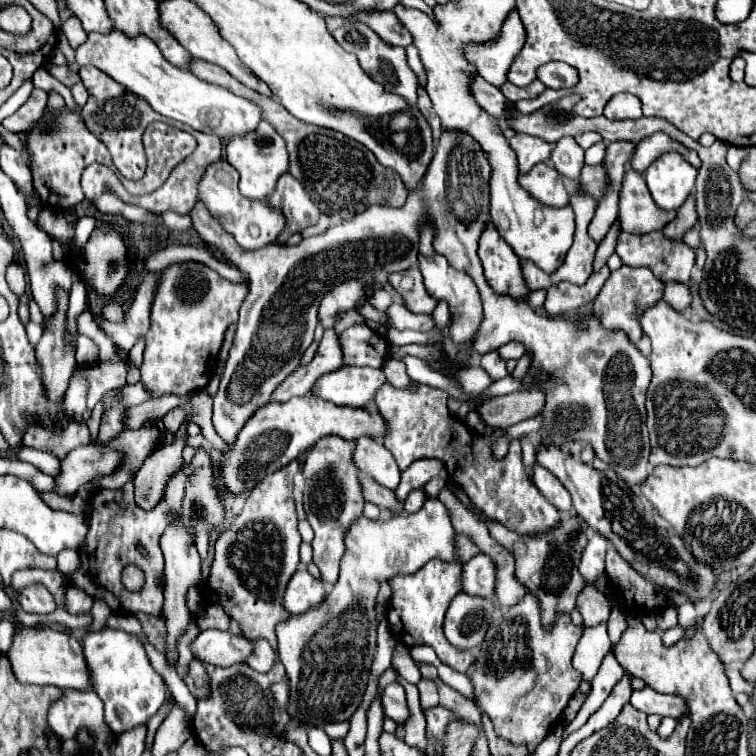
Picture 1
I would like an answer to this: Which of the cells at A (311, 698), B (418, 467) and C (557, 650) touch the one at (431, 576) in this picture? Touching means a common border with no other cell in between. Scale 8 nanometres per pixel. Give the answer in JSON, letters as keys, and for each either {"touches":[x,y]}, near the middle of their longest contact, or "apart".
{"A":{"touches":[423,565]},"B":"apart","C":{"touches":[472,660]}}

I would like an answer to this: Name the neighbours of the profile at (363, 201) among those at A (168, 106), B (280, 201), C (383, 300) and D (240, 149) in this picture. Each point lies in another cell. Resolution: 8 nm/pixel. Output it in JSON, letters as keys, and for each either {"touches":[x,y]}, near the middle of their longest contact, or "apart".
{"A":{"touches":[229,91]},"B":{"touches":[305,191]},"C":"apart","D":{"touches":[283,139]}}

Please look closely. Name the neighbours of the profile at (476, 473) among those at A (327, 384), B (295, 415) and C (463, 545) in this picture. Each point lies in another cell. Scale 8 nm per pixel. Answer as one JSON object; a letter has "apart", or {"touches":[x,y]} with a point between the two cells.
{"A":{"touches":[377,392]},"B":{"touches":[385,420]},"C":"apart"}

